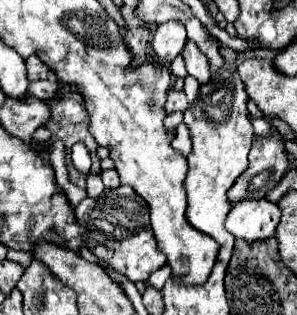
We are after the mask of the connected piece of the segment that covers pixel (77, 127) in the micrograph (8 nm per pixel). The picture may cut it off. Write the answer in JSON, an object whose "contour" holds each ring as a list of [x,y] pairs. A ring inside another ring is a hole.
{"contour":[[[59,83],[59,97],[57,97],[57,101],[49,101],[49,107],[51,107],[51,121],[45,127],[65,143],[67,171],[69,171],[71,183],[75,183],[79,187],[85,187],[83,181],[85,181],[87,175],[79,173],[73,167],[71,157],[69,157],[71,147],[79,141],[85,143],[85,147],[89,149],[91,159],[93,159],[91,173],[97,175],[97,173],[101,173],[101,169],[99,169],[99,157],[97,157],[97,147],[99,145],[95,143],[95,139],[89,133],[89,117],[87,117],[87,111],[83,109],[83,105],[81,105],[81,95],[75,93],[71,87],[65,87],[65,85]]]}

